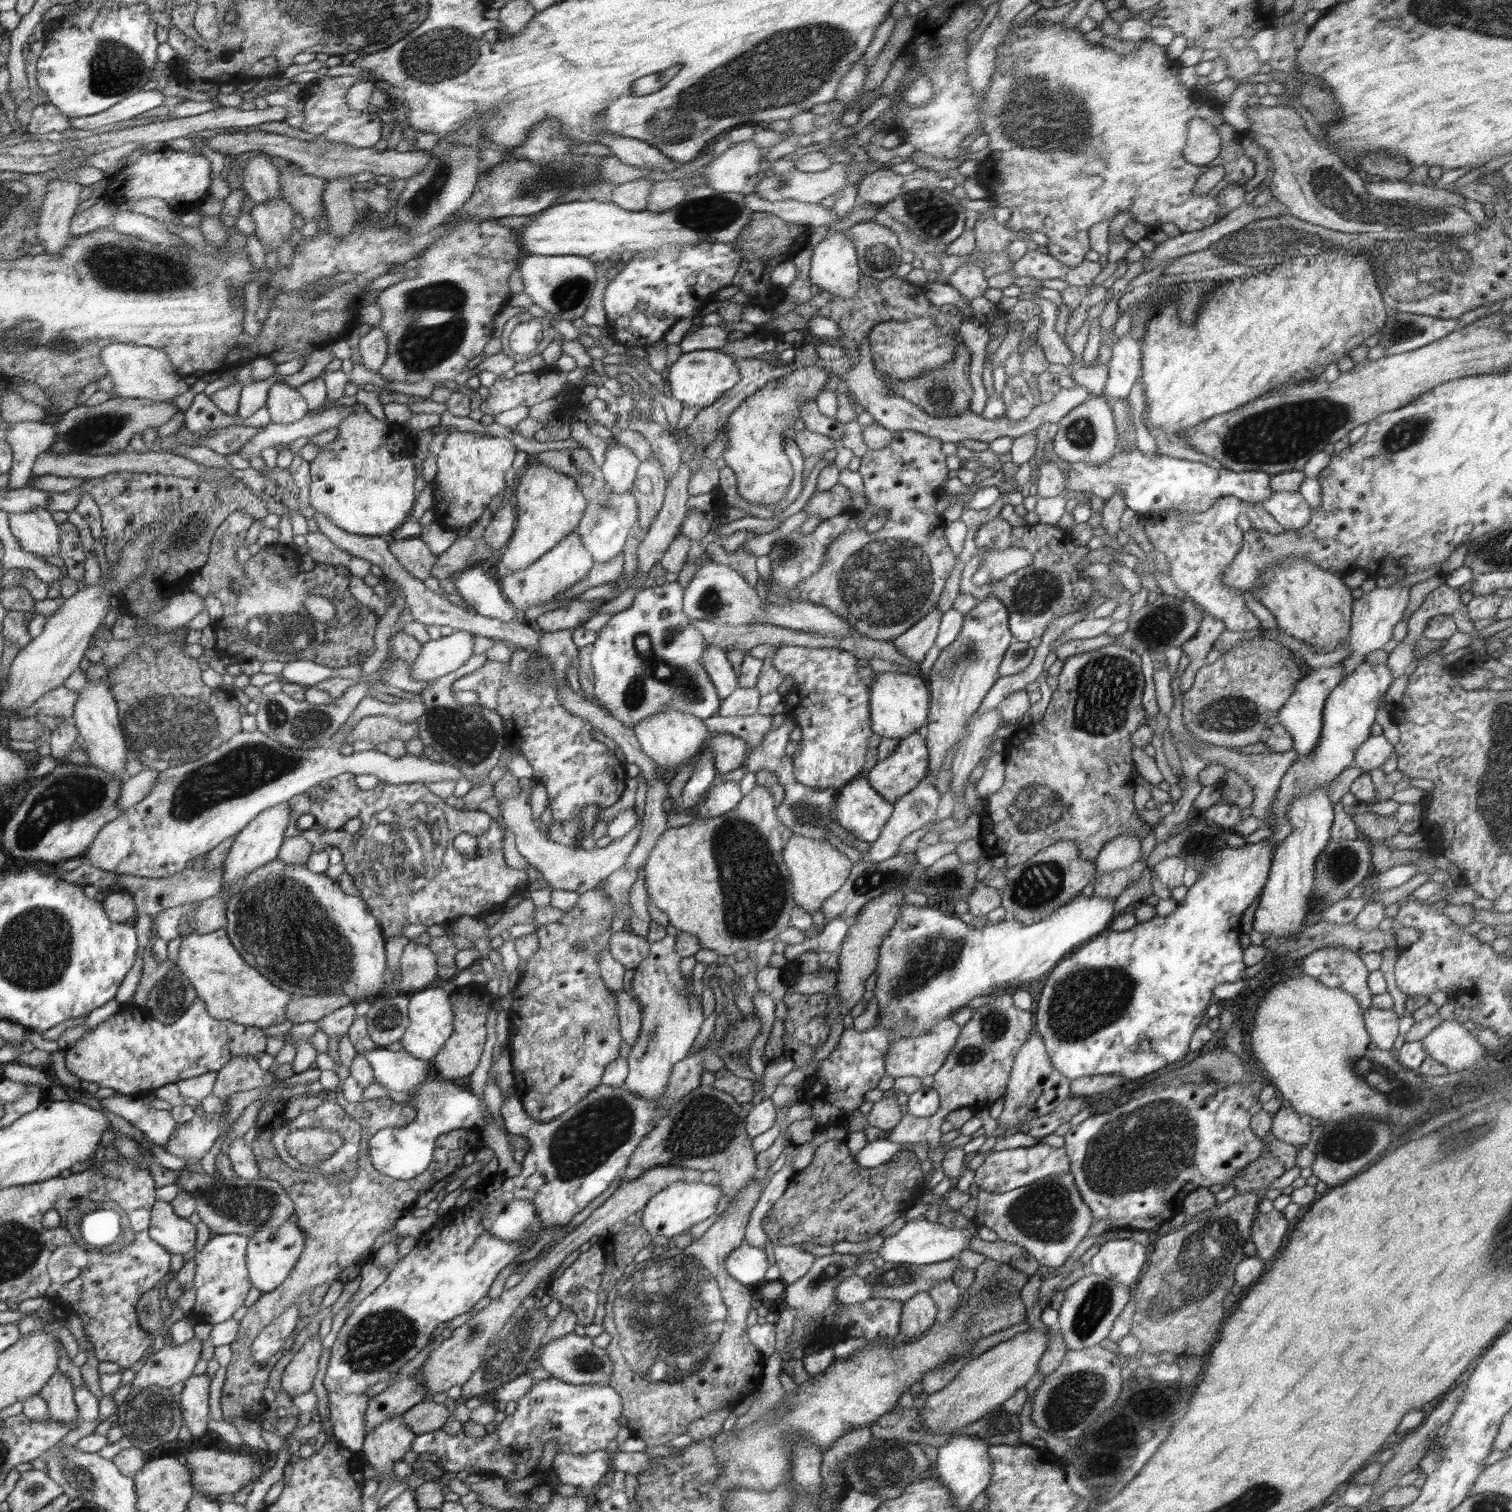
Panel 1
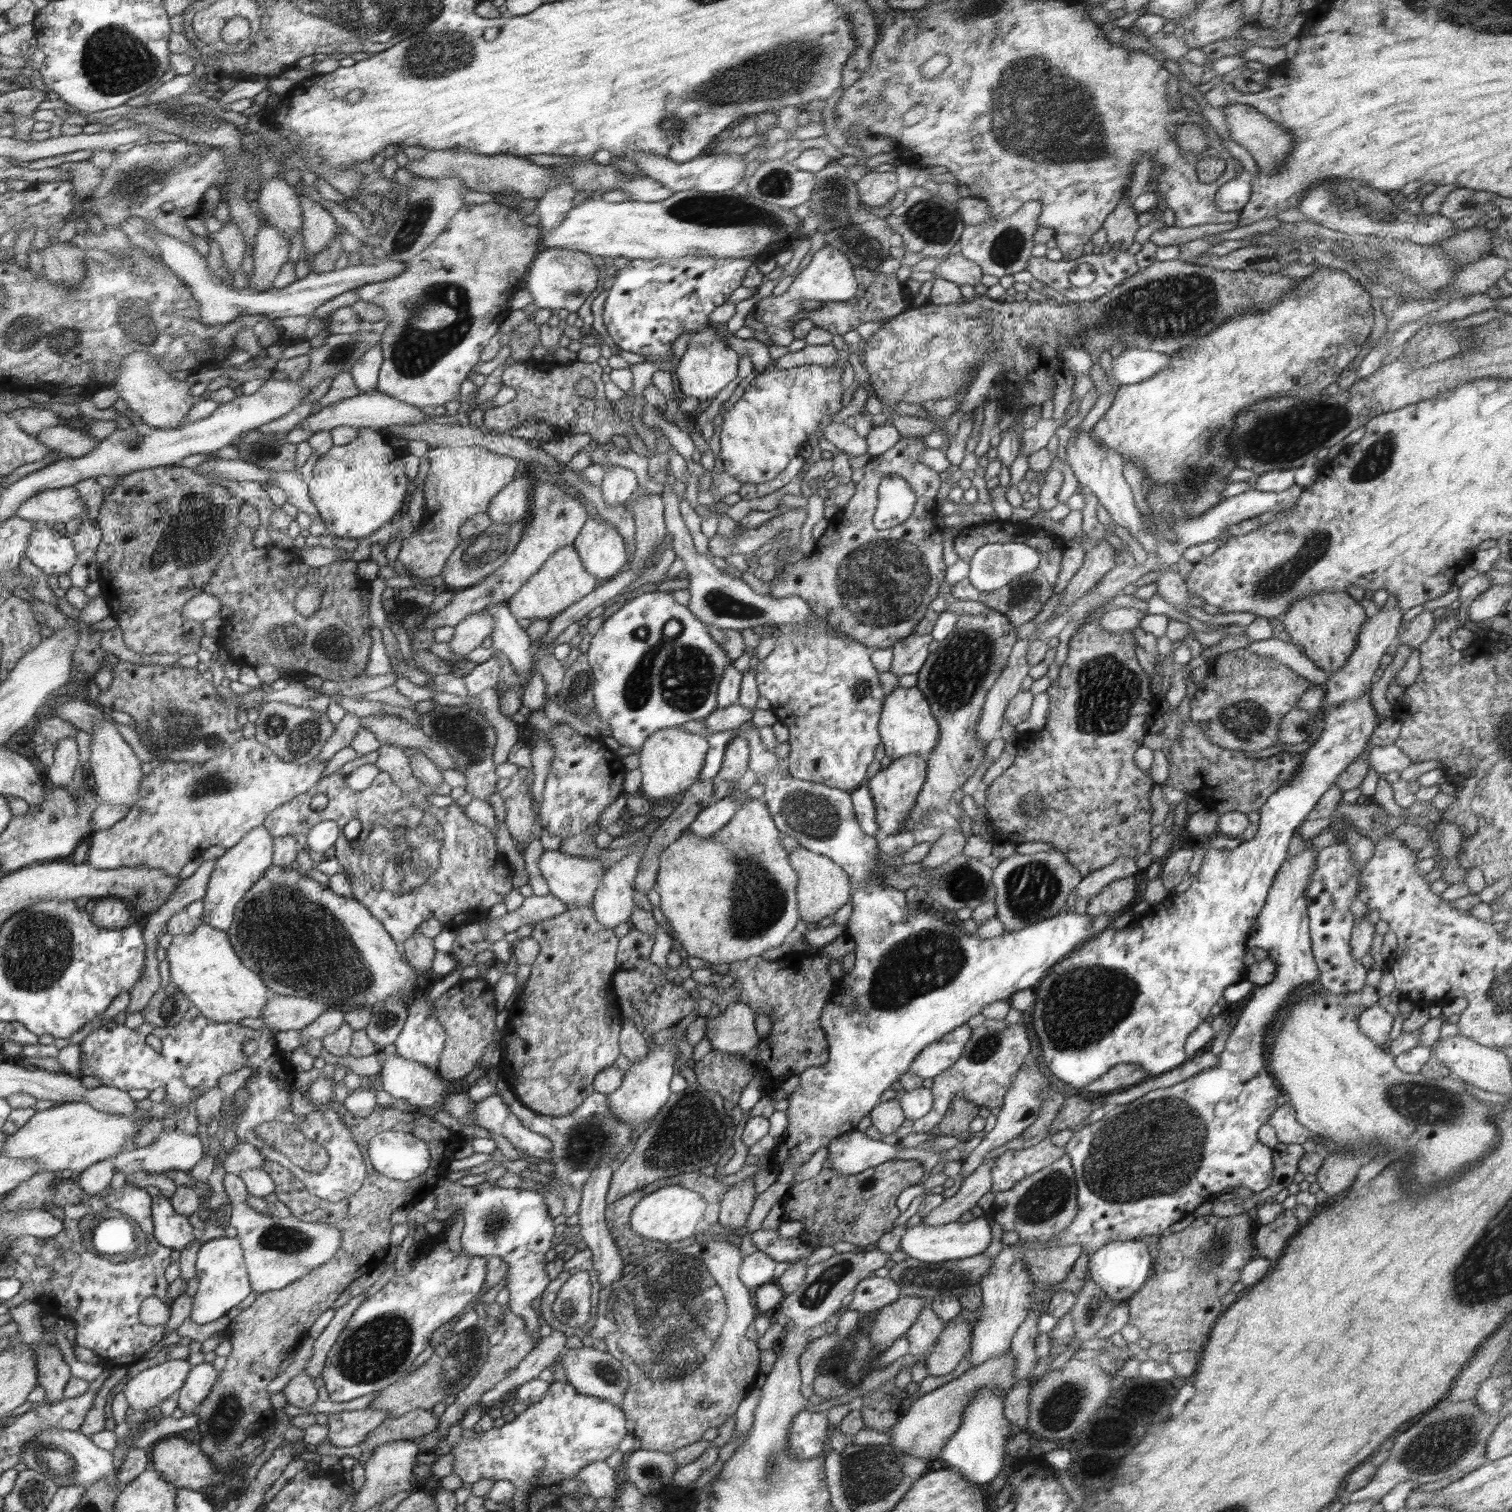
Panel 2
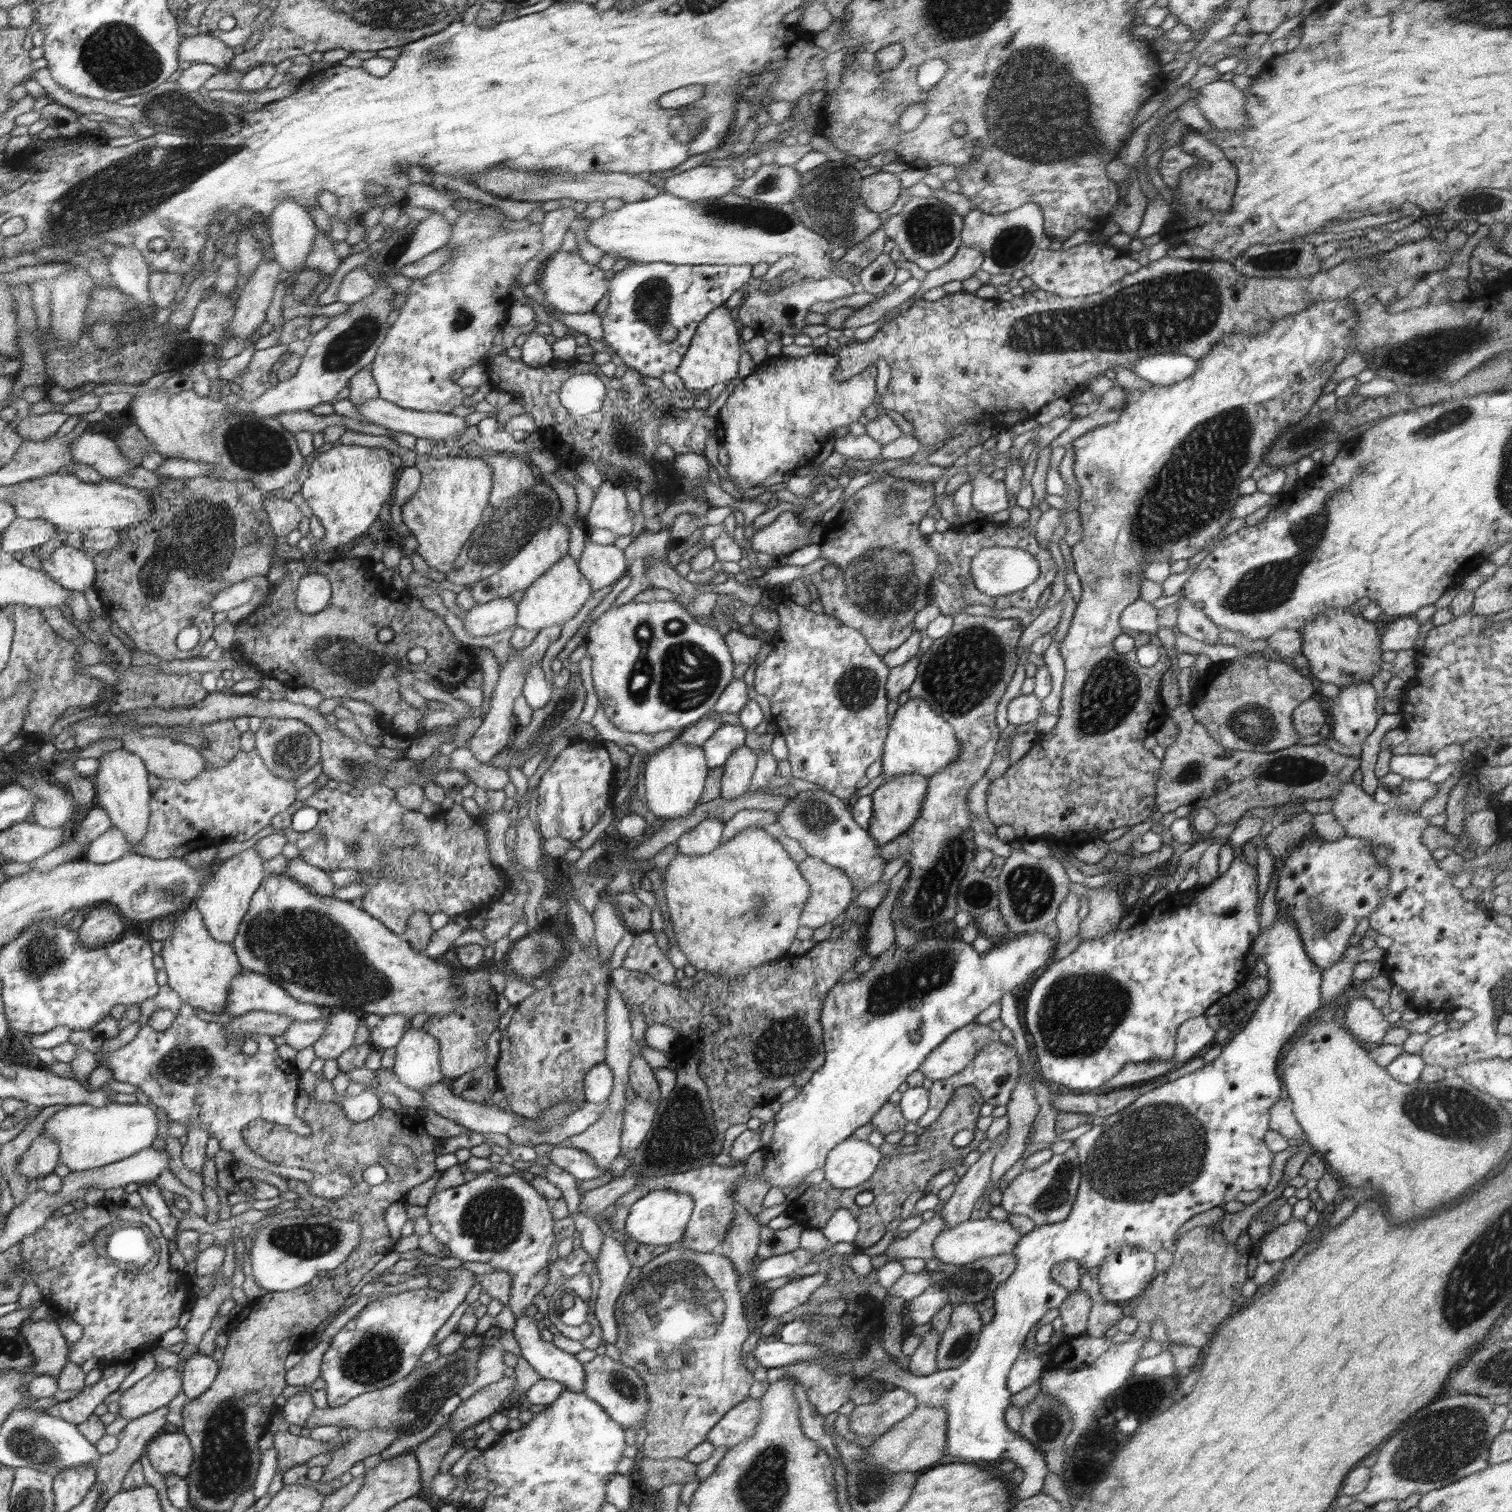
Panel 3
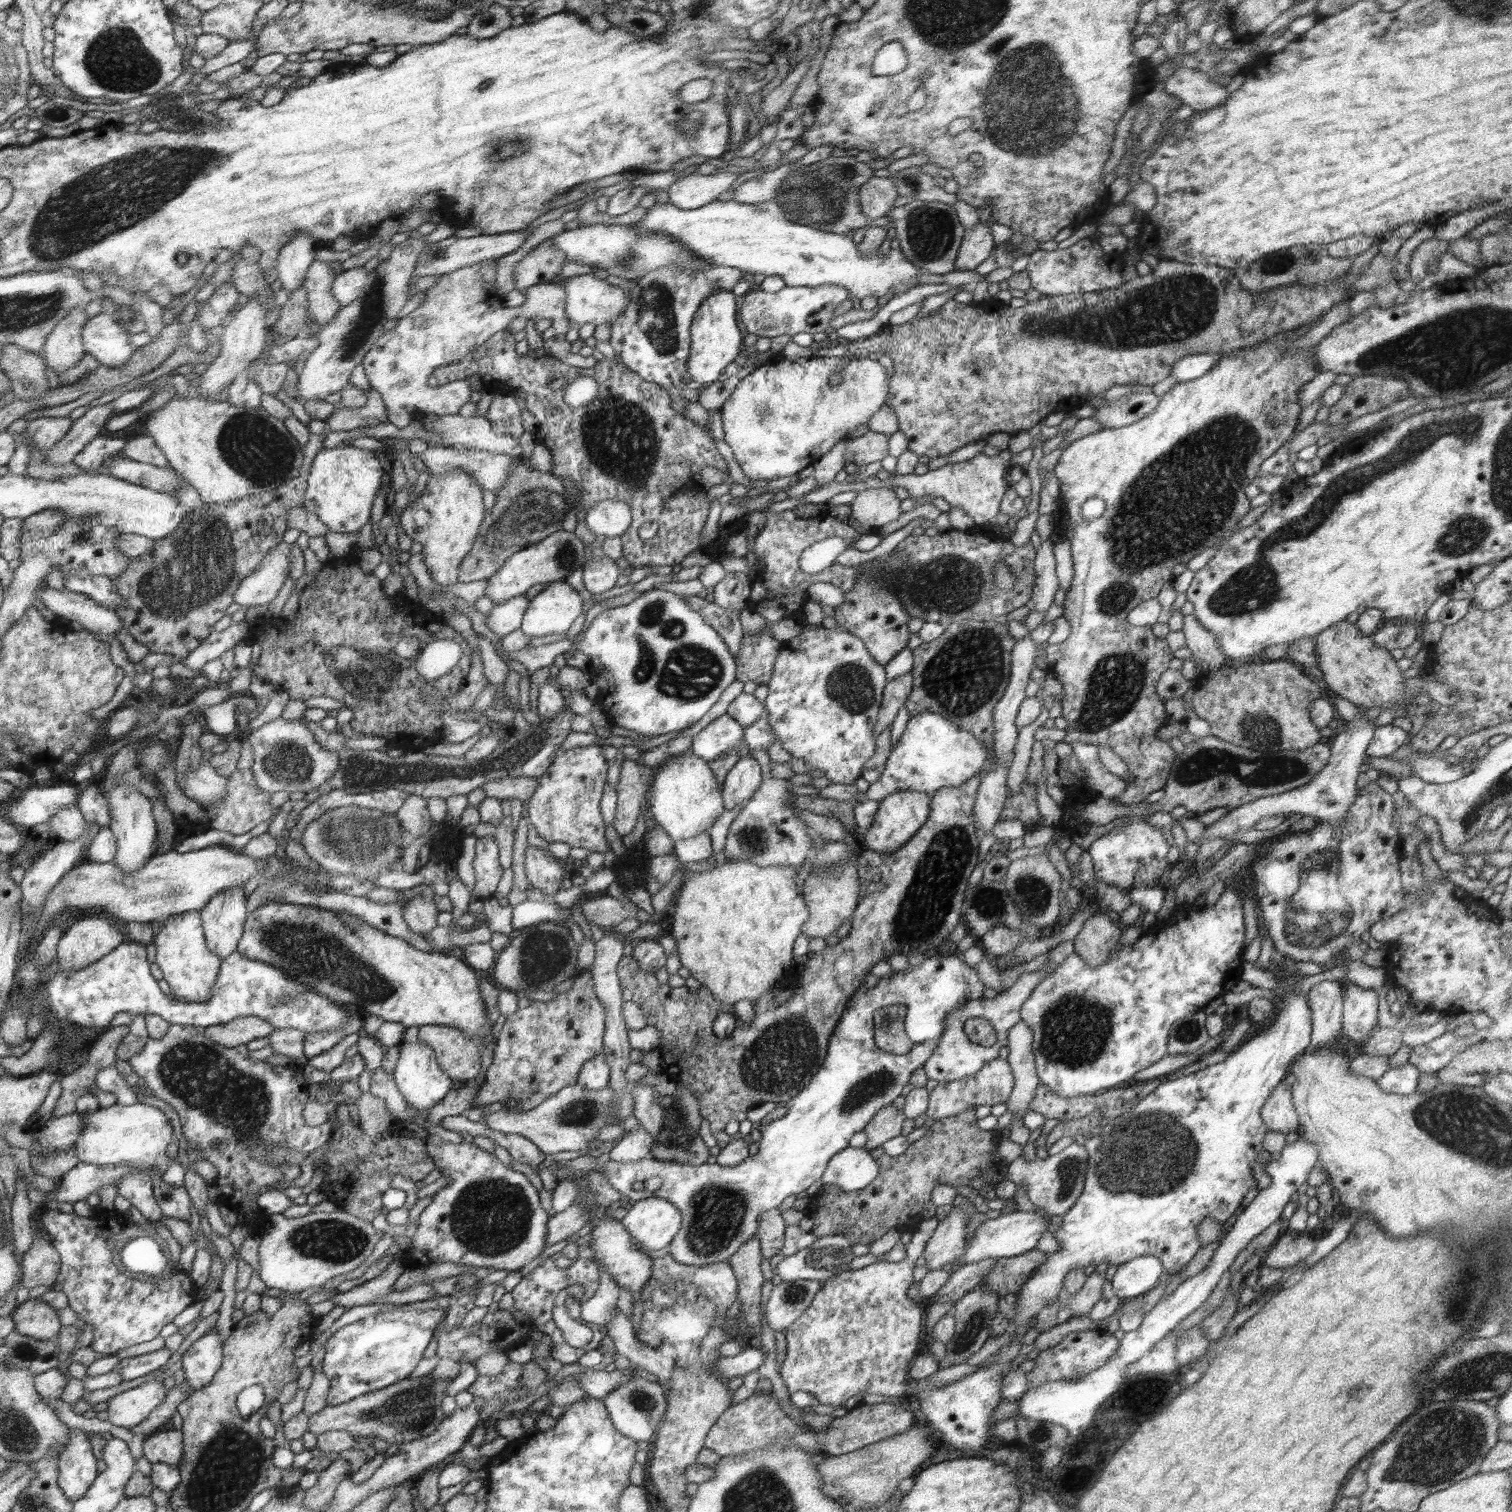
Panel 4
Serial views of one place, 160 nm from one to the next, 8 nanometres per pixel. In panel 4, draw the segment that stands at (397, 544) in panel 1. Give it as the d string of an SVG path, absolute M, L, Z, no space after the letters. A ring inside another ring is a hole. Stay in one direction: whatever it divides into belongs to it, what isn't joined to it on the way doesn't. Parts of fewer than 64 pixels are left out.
M457 468L444 474L430 475L422 495L416 499L412 506L404 508L403 514L400 516L400 526L412 541L422 544L423 560L436 584L448 585L459 582L461 563L472 550L487 512L482 501L483 491L484 489L473 479L473 473L469 472L469 469Z

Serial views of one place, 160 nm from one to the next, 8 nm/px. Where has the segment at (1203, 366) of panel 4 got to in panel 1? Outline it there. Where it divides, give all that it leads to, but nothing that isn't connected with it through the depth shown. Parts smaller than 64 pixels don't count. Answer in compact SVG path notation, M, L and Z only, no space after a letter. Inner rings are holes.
M1131 333L1114 339L1111 359L1107 362L1108 380L1103 394L1104 398L1127 398L1136 389L1142 374L1141 342Z

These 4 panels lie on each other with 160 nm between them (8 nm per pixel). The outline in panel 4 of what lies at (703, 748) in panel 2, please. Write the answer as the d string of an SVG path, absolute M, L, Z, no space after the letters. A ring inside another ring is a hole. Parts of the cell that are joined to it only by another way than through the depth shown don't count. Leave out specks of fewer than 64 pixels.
M688 752L678 757L672 757L668 763L655 768L655 775L651 787L647 792L647 804L650 804L653 819L666 831L674 842L688 840L713 826L725 811L724 794L721 792L720 783L716 773L709 767L709 762L702 760L697 754Z

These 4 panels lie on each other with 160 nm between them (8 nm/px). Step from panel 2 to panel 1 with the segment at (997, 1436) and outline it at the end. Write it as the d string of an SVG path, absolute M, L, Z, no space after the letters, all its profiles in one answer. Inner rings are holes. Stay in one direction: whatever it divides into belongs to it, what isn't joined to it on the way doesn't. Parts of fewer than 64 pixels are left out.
M954 1435L948 1443L939 1446L936 1470L943 1485L949 1488L953 1504L962 1510L970 1509L972 1501L978 1494L987 1490L990 1484L993 1464L988 1452L986 1440L974 1435Z

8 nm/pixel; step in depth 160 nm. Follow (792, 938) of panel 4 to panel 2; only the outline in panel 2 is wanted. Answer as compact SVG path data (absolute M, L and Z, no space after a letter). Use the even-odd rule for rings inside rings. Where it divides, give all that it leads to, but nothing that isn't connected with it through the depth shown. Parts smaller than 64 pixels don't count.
M754 798L740 805L738 812L734 818L721 831L716 835L709 836L708 838L697 836L694 832L685 832L680 835L678 840L670 843L668 848L665 848L660 853L659 869L656 879L656 891L660 894L660 909L665 914L665 917L670 921L673 928L674 935L678 938L679 942L687 950L688 956L695 956L713 964L733 963L736 961L743 961L756 956L761 956L766 950L771 950L784 944L786 936L794 930L796 922L798 922L798 901L797 901L797 886L800 882L797 869L792 865L792 861L788 860L788 852L782 848L780 844L781 829L779 829L772 817L772 813L768 812L769 805L765 801Z

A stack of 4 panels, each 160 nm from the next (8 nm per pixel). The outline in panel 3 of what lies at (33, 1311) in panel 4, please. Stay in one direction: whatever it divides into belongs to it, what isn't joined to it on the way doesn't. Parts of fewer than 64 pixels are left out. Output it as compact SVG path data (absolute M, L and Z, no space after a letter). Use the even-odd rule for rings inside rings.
M24 1319L18 1327L33 1354L32 1375L58 1378L69 1362L66 1339L54 1319Z

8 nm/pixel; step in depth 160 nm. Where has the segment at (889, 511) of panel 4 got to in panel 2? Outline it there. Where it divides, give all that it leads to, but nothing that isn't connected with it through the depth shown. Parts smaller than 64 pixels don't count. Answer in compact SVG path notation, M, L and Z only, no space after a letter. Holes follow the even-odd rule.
M902 436L890 450L874 457L863 468L864 477L855 484L852 498L842 506L842 515L832 517L823 535L816 541L810 557L800 559L792 565L785 565L782 575L770 581L773 596L776 598L799 596L808 603L808 607L816 616L828 622L830 628L856 641L862 640L862 644L869 650L894 647L898 641L913 635L916 624L924 618L930 604L939 595L938 588L948 568L942 559L943 530L934 525L934 515L938 512L936 495L943 479L938 471L918 461L918 456L926 449L923 436ZM890 475L898 475L908 481L917 501L906 522L882 530L874 524L874 514L879 503L878 490L881 488L881 480Z

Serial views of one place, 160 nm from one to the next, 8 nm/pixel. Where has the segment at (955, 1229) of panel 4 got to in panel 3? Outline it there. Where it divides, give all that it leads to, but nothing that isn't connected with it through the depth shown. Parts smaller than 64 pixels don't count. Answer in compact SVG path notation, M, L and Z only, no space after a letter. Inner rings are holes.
M1008 1128L1002 1132L996 1140L992 1141L993 1145L988 1152L982 1154L980 1159L970 1166L968 1172L962 1176L955 1186L955 1191L945 1202L942 1210L939 1212L944 1218L944 1228L952 1229L952 1227L962 1224L970 1219L970 1214L978 1202L978 1198L983 1195L989 1180L991 1179L991 1165L997 1152L1000 1152L1003 1142L1008 1140Z

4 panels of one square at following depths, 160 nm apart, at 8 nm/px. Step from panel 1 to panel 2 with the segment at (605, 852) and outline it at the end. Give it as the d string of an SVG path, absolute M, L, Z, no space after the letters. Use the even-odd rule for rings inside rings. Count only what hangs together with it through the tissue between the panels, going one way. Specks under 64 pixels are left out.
M543 850L538 866L549 886L548 892L562 901L570 910L588 906L593 902L598 883L606 870L608 870L608 868L605 868L601 858L568 856L560 850Z

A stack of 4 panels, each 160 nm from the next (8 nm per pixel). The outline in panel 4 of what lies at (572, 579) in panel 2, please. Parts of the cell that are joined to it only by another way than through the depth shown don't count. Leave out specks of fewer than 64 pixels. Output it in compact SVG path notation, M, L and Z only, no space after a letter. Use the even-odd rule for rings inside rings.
M561 578L548 583L547 587L530 601L530 605L524 613L521 630L530 638L548 635L566 636L572 623L581 613L583 613L582 596L566 583L566 578Z

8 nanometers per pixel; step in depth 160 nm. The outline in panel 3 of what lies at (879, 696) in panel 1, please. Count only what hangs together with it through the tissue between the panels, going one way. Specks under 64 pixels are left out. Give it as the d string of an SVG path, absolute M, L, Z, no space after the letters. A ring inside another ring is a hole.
M910 697L904 705L900 705L890 723L889 738L886 740L885 756L882 757L882 776L884 782L892 780L895 776L919 774L928 779L941 770L948 768L952 761L960 755L960 744L958 744L954 727L946 722L929 703L925 700Z

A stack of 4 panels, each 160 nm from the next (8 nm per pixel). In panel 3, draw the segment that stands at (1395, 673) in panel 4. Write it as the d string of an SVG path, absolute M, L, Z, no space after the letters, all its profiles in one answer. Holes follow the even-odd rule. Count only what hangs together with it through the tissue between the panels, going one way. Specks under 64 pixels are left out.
M1350 607L1332 608L1298 629L1302 636L1300 652L1308 659L1308 669L1317 683L1334 684L1342 690L1358 681L1371 681L1381 671L1381 630L1378 622L1354 615Z

